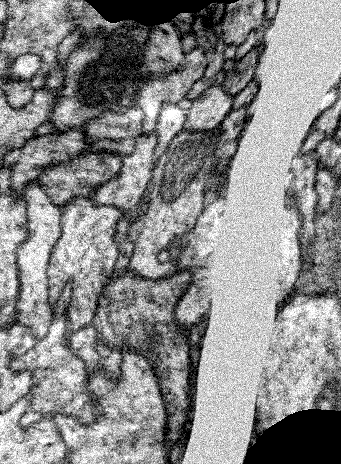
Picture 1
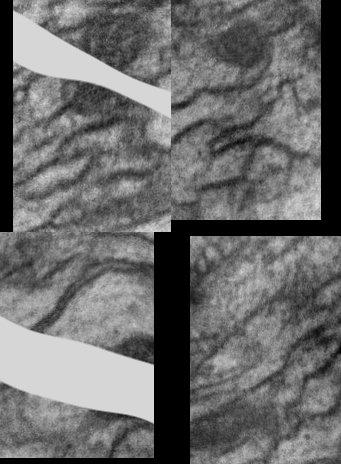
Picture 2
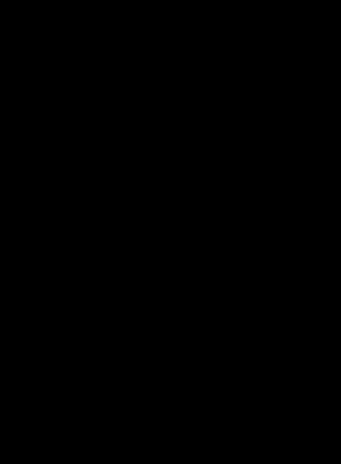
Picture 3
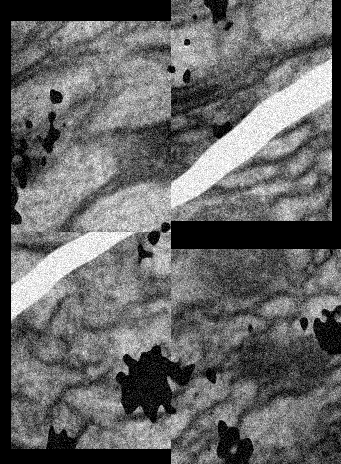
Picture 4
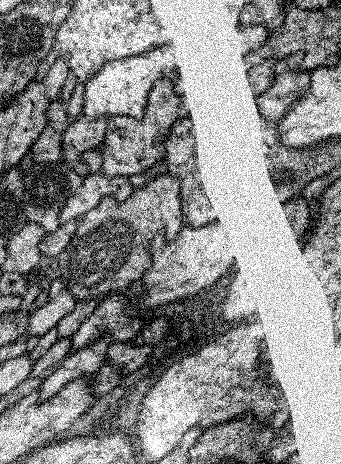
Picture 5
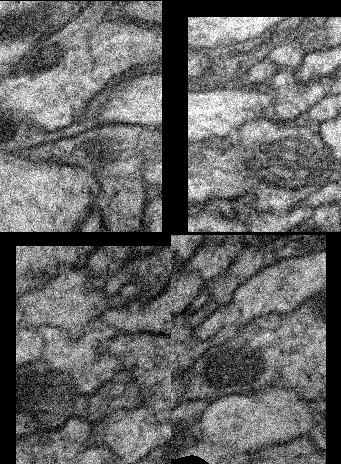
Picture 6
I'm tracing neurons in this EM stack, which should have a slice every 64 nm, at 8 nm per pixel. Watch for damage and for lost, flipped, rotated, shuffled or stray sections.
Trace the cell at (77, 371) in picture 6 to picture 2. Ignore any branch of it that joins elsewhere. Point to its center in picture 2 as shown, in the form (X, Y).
(296, 54)

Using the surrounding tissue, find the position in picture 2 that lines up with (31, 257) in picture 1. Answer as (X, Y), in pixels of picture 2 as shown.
(200, 103)

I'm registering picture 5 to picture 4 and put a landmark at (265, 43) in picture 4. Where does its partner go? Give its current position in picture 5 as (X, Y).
(112, 433)

